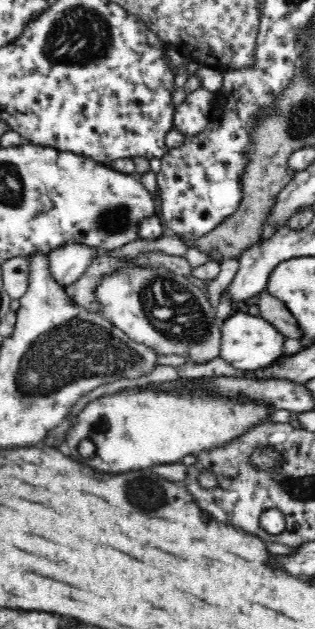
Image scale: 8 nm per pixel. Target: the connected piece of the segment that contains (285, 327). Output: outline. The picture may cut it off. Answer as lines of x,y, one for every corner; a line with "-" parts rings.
263,292
255,298
253,303
257,304
260,316
267,320
283,337
295,338
298,336
291,312
283,302
273,297
268,292

